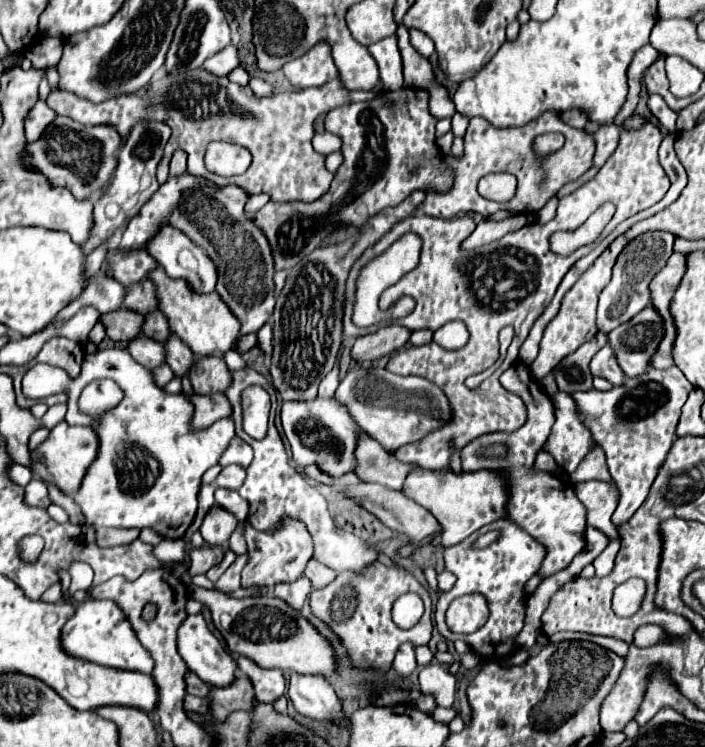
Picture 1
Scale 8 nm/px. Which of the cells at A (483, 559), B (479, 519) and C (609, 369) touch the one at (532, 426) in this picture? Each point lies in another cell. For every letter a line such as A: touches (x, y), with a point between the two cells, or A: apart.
A: touches (531, 536)
B: touches (503, 480)
C: apart

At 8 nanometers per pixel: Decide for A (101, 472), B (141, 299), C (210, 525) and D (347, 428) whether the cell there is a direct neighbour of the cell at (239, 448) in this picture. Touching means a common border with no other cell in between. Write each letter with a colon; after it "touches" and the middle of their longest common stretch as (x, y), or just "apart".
A: touches (226, 448)
B: apart
C: apart
D: apart

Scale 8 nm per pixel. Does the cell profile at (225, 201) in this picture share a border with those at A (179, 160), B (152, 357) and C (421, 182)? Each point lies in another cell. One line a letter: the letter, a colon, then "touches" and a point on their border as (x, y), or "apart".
A: touches (178, 175)
B: apart
C: touches (265, 240)

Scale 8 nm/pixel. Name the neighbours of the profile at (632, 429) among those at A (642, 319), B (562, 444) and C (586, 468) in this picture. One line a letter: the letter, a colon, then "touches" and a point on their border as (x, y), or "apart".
A: touches (638, 375)
B: touches (581, 421)
C: touches (605, 461)

